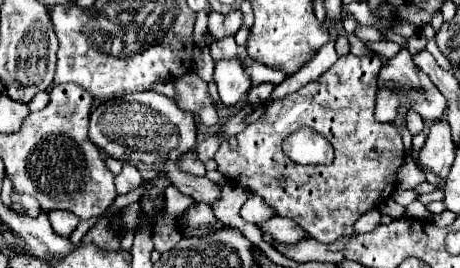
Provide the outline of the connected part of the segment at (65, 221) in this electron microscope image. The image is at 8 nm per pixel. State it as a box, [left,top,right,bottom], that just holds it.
[49,211,79,239]

